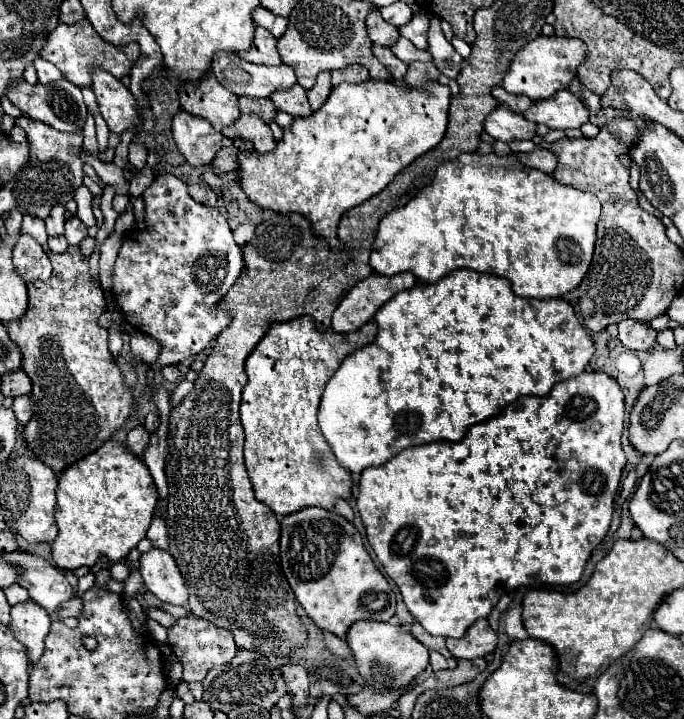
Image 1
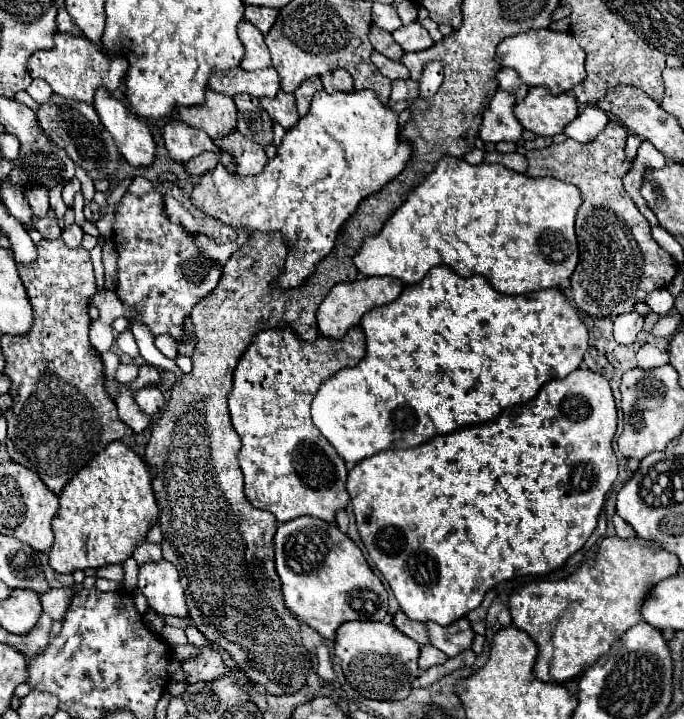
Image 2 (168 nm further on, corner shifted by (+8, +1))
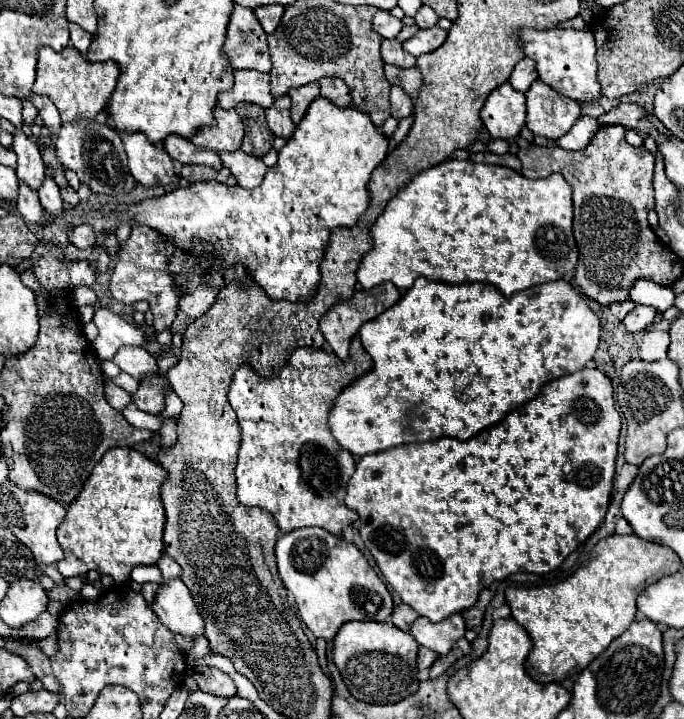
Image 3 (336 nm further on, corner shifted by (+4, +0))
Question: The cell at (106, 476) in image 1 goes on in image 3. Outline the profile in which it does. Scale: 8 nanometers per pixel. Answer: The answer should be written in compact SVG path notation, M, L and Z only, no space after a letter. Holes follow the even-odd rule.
M111 448L93 468L79 496L71 502L63 524L57 530L65 558L57 570L67 576L85 576L89 570L127 582L135 566L155 564L163 546L165 510L161 504L161 484L167 472L133 448Z

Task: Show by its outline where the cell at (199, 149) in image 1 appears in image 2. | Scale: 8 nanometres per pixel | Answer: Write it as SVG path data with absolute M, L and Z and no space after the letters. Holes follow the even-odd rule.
M179 119L167 121L167 125L163 127L163 139L171 159L179 163L187 163L203 151L217 151L217 145L205 131L189 127Z

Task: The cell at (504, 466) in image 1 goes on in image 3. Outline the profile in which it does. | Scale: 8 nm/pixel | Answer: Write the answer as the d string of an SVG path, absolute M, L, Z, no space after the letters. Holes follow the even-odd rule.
M583 368L573 374L567 374L563 378L543 384L539 394L531 402L521 404L519 408L509 412L499 424L485 428L483 432L479 432L477 436L471 436L465 442L441 438L441 440L423 442L423 444L395 446L391 450L363 456L357 462L355 474L349 480L345 504L347 504L347 508L351 508L359 514L359 532L361 532L363 544L367 546L371 556L375 558L377 568L383 574L383 578L387 580L387 584L415 612L429 618L431 622L439 622L455 612L471 608L477 602L479 592L483 588L491 586L495 580L503 580L505 576L517 574L517 572L545 574L545 572L555 570L571 552L577 550L579 544L583 544L587 540L589 534L593 534L597 530L597 526L605 518L609 498L611 498L613 476L615 476L615 458L617 458L617 446L619 446L619 430L621 430L621 416L615 410L611 380L597 368Z

